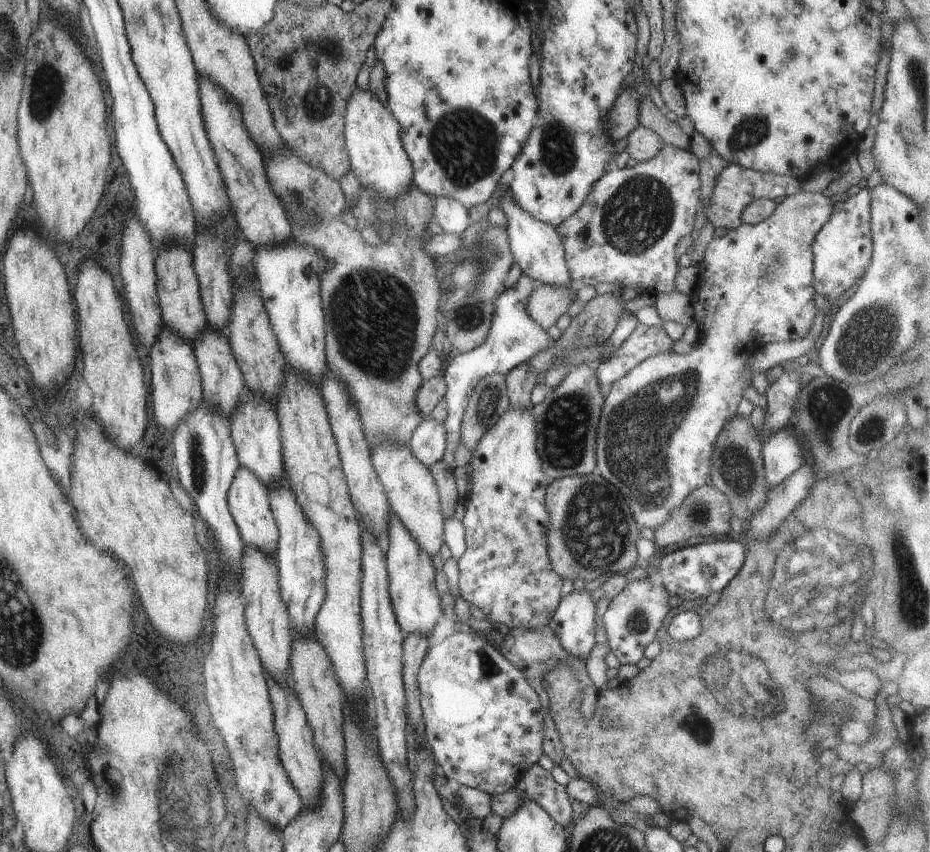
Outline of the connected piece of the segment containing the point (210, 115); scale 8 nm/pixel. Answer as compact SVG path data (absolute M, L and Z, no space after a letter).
M197 75L204 128L216 154L216 162L226 184L226 192L232 203L240 234L254 246L262 248L286 244L291 240L292 224L268 182L264 157L256 142L248 136L240 108L224 94L218 84L214 86L208 78Z

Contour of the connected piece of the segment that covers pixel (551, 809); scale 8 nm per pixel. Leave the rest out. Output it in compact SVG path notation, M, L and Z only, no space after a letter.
M538 763L524 774L524 778L515 787L526 794L526 798L542 806L554 822L564 828L576 817L566 787L558 784L551 772L540 767Z

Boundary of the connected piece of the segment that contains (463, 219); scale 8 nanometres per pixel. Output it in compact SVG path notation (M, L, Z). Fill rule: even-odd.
M436 196L433 203L435 222L440 225L444 233L461 236L469 231L471 219L462 202L446 196Z

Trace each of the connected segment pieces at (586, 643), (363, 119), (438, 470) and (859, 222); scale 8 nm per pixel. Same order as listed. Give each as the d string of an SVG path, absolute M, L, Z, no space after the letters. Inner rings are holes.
M593 586L572 590L556 608L548 626L555 632L568 655L588 660L596 643L596 602L592 599Z
M357 87L354 94L348 98L345 116L345 143L350 164L354 174L358 176L361 186L372 186L380 196L386 196L388 200L396 200L398 196L404 196L408 192L408 186L413 184L413 170L410 157L403 147L400 136L400 124L394 118L387 104L382 104L369 89L362 90Z
M440 458L438 462L429 466L429 470L438 484L439 500L443 517L452 518L456 505L459 503L458 486L453 469Z
M861 185L858 194L838 197L830 220L815 234L812 243L814 254L813 283L815 292L832 302L846 290L850 290L865 275L873 255L873 236L871 231L871 194Z

